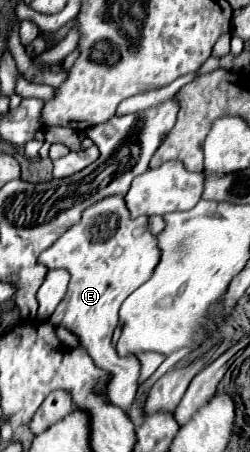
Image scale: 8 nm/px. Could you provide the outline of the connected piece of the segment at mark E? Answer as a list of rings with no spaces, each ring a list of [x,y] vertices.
[[[109,196],[89,206],[81,220],[73,224],[69,232],[57,240],[57,244],[51,244],[39,256],[41,264],[45,264],[49,270],[63,268],[71,276],[67,292],[55,312],[49,316],[49,322],[53,326],[65,326],[71,330],[91,360],[111,374],[107,396],[125,412],[131,408],[139,388],[139,360],[129,354],[119,356],[111,336],[117,328],[123,300],[153,276],[159,258],[161,250],[157,246],[157,238],[149,230],[149,218],[131,220],[123,196]]]

